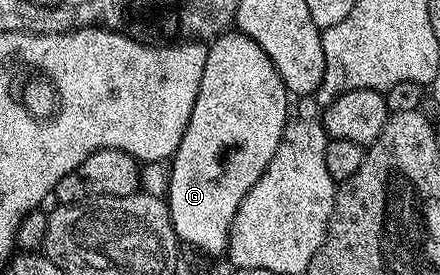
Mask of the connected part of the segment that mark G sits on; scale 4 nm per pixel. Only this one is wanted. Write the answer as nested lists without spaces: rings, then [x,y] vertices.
[[[228,30],[210,41],[189,126],[185,126],[185,134],[169,161],[171,177],[165,199],[175,235],[186,247],[188,244],[196,248],[191,250],[207,256],[222,257],[226,253],[237,206],[245,194],[249,194],[257,178],[261,178],[273,154],[277,154],[283,128],[289,123],[287,100],[289,93],[281,74],[277,74],[269,54],[265,54],[253,38],[238,30]]]

